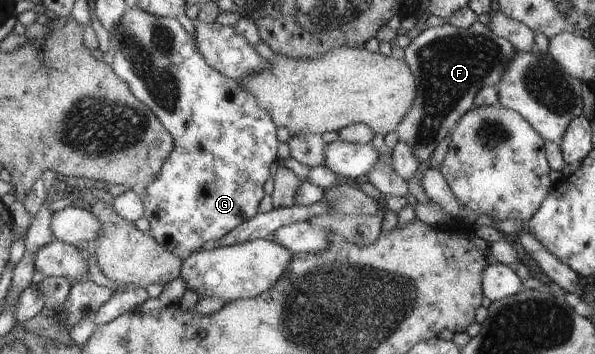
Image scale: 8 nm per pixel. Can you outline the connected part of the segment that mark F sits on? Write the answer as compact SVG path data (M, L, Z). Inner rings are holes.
M475 21L471 27L459 29L445 22L437 27L428 27L421 31L419 35L411 40L411 43L403 49L403 59L410 65L411 73L414 73L415 81L418 82L415 103L411 111L403 117L401 123L395 128L398 141L407 143L417 159L427 161L432 155L437 145L445 139L449 131L453 131L456 123L471 110L474 105L474 97L483 87L495 86L511 59L515 57L517 50L513 44L506 39L495 35L488 25Z

